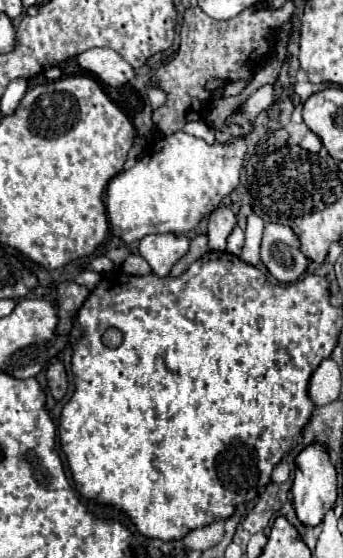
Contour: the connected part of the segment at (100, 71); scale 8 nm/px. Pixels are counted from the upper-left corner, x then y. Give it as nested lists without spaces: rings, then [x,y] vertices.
[[[109,47],[89,49],[77,57],[77,63],[109,87],[121,87],[135,75],[133,67]]]

